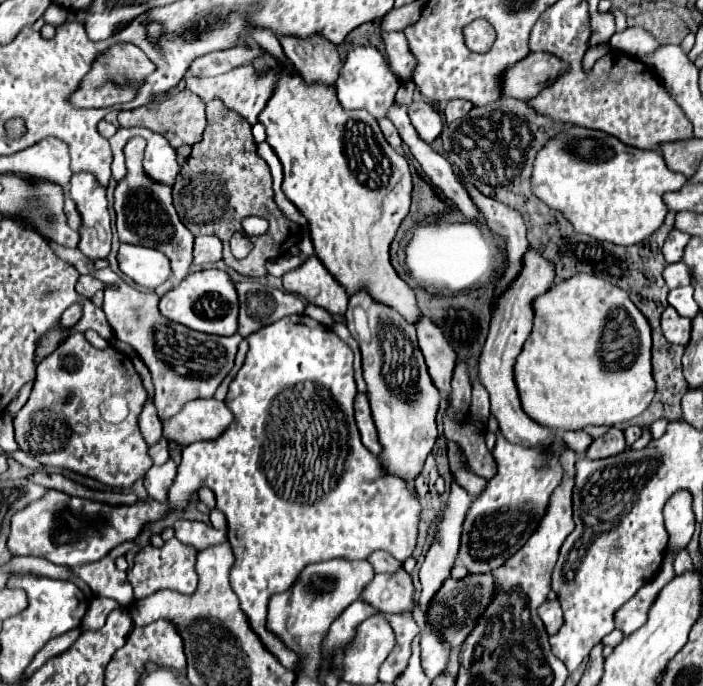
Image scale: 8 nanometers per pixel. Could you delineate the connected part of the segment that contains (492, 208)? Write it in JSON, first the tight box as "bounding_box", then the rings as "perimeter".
{"bounding_box":[461,178,529,294],"perimeter":[[[461,178],[463,186],[467,188],[471,200],[475,202],[477,210],[481,210],[481,218],[485,220],[485,224],[489,226],[491,232],[499,234],[505,242],[505,250],[507,250],[507,260],[509,266],[503,272],[501,280],[497,282],[497,294],[501,294],[509,282],[515,280],[517,272],[521,270],[521,258],[529,248],[527,236],[525,236],[525,224],[521,214],[517,214],[517,210],[513,210],[511,206],[505,206],[493,198],[483,196],[481,192],[475,190],[475,186],[469,186],[463,178]]]}

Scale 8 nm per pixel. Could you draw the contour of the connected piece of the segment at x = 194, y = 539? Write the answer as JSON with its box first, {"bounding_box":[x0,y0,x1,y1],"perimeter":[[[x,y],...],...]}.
{"bounding_box":[175,520,227,550],"perimeter":[[[179,520],[175,524],[175,536],[183,544],[191,544],[197,550],[203,550],[207,546],[215,546],[227,540],[227,530],[215,530],[213,526],[207,526],[205,522],[189,522]]]}

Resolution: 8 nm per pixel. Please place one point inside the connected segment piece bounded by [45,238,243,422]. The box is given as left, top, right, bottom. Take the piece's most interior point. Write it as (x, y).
(185, 364)

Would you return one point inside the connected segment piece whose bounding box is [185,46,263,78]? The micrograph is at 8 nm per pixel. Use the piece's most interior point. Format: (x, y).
(214, 63)

